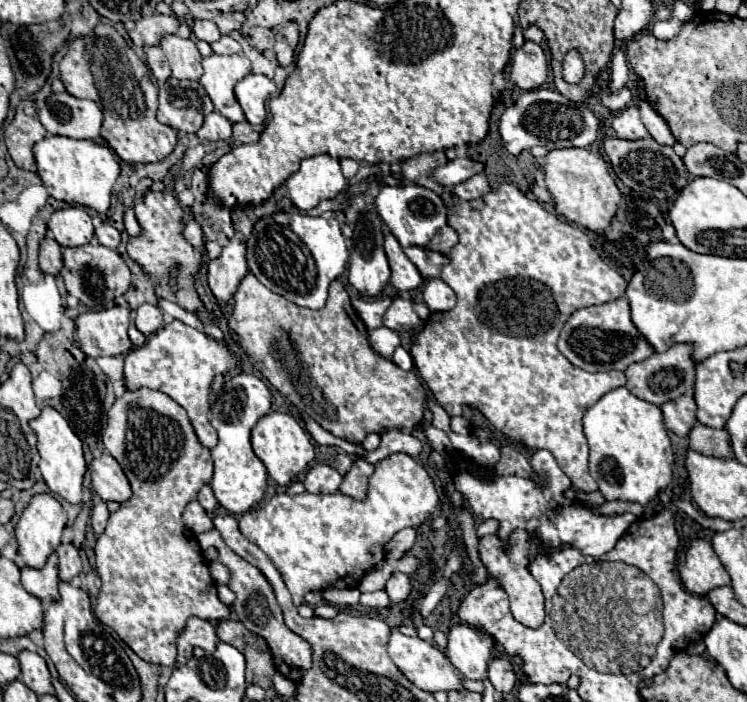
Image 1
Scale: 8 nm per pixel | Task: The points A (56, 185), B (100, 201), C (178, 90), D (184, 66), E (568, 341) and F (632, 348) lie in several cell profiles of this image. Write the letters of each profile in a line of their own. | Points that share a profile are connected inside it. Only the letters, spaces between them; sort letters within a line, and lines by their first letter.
A B
C
D
E F

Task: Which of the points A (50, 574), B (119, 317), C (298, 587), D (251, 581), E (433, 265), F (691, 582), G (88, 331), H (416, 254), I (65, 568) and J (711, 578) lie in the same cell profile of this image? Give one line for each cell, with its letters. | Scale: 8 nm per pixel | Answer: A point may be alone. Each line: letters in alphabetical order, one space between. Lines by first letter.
A
B G
C
D
E H
F J
I

